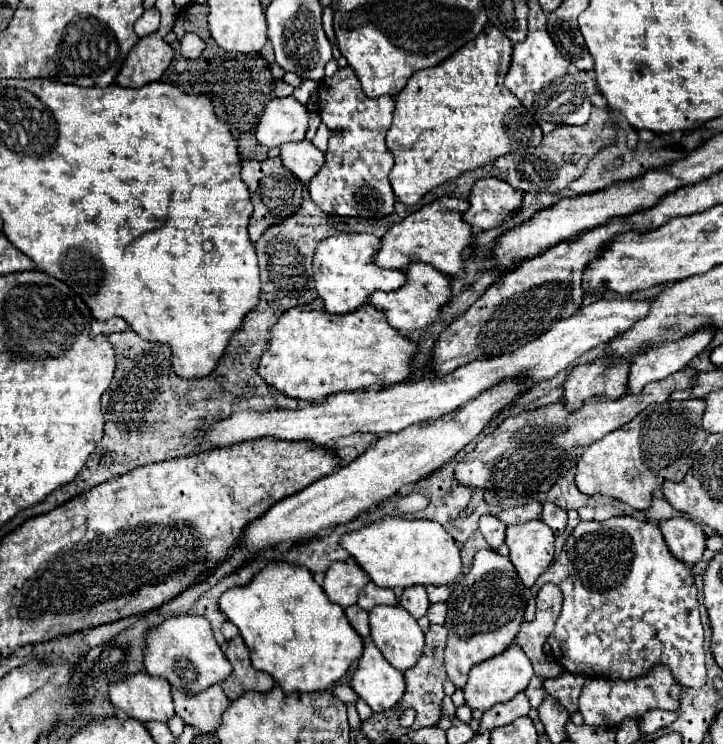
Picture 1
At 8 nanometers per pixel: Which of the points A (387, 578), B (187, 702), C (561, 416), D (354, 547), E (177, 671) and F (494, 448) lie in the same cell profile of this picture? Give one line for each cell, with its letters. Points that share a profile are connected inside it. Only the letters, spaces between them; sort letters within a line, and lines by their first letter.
A D
B
C F
E

